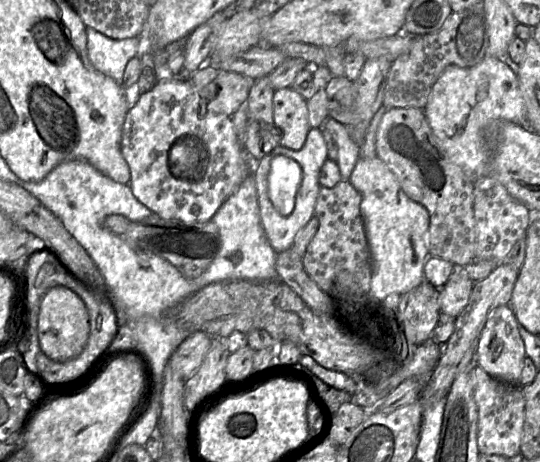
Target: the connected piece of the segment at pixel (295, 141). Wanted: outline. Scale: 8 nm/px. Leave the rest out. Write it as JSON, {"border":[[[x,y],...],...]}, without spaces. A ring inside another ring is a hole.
{"border":[[[291,87],[275,90],[273,124],[280,132],[280,146],[298,151],[310,130],[307,101]]]}

